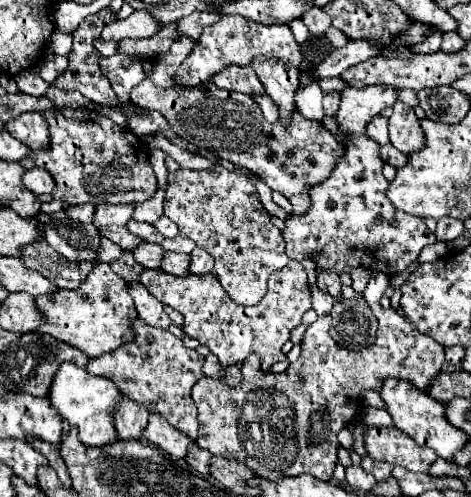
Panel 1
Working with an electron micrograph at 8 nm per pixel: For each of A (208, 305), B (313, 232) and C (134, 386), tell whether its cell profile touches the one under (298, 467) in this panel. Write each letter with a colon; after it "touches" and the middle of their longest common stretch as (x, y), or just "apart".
A: touches (310, 296)
B: touches (382, 273)
C: touches (196, 405)

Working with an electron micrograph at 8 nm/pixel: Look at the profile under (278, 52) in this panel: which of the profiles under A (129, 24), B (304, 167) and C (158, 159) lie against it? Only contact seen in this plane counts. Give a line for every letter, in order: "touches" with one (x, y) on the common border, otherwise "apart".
A: apart
B: touches (193, 86)
C: apart

